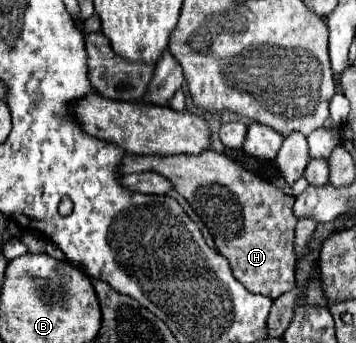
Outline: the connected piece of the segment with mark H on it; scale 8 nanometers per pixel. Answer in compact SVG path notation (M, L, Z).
M206 151L204 155L174 155L174 157L138 157L132 161L128 155L122 161L122 173L136 173L136 171L156 171L168 177L174 183L174 189L192 205L198 217L208 227L218 253L228 257L234 277L250 291L260 293L270 299L278 299L286 291L294 287L294 265L296 265L296 251L294 251L294 229L298 217L294 215L294 197L286 195L276 185L260 179L252 171L244 169L240 163L232 161L224 153Z

